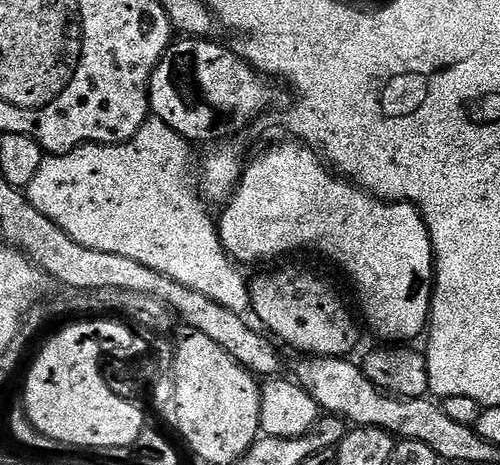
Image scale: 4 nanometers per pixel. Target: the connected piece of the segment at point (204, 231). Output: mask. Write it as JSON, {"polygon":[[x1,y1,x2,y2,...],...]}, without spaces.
{"polygon":[[149,117,142,129,125,143,86,143,70,153,45,154,26,194,30,205,42,217,50,217,78,245,98,249,98,253,131,257,146,265,146,269,154,269,154,273,162,273,162,277,170,277,170,281,178,281,178,285,186,285,186,289,218,301,222,309,247,316,252,309,250,279,240,272,243,270,222,245,217,220,208,216,199,193,192,188,192,150,193,144,174,133,166,121]]}

